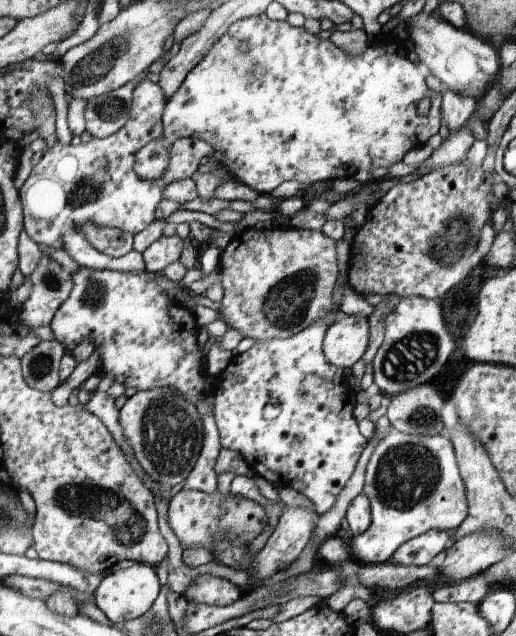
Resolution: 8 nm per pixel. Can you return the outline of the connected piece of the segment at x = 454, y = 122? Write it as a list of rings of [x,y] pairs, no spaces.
[[[448,89],[443,92],[443,118],[451,131],[458,130],[469,118],[476,107],[476,98]]]

